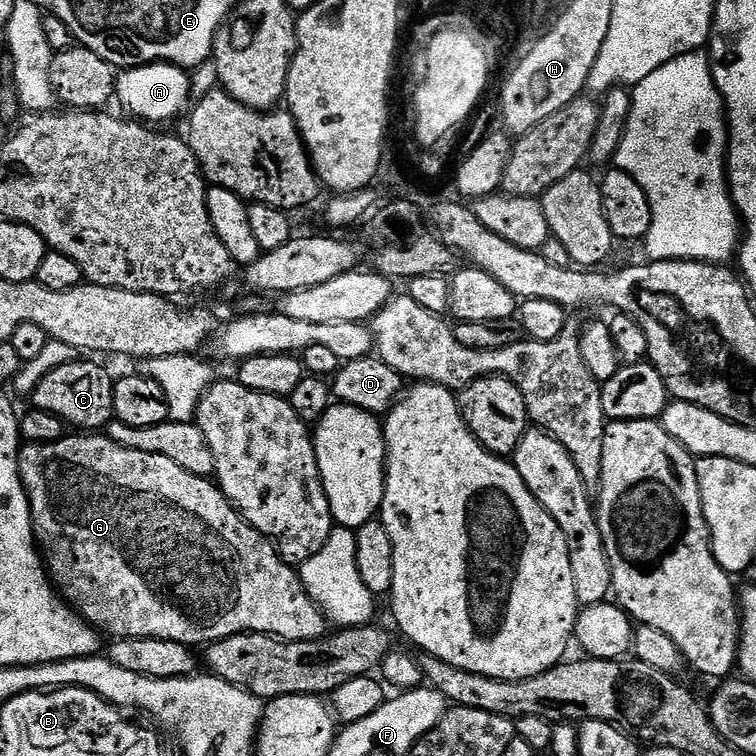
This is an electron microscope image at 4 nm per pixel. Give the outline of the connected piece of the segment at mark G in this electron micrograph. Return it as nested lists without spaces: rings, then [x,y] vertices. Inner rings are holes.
[[[68,434],[53,444],[25,443],[21,447],[19,461],[20,477],[28,491],[32,511],[32,529],[48,575],[65,601],[105,637],[122,640],[166,638],[170,642],[182,642],[189,646],[207,646],[215,640],[230,638],[243,632],[257,632],[275,636],[278,640],[302,642],[320,640],[329,631],[328,621],[324,619],[320,607],[308,597],[308,591],[304,588],[297,569],[280,559],[275,544],[240,517],[239,512],[211,479],[190,474],[190,470],[182,470],[182,466],[170,462],[170,458],[162,458],[162,454],[146,454],[142,450],[118,446],[104,434]]]

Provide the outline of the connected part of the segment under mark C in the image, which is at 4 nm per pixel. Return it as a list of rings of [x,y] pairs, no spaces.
[[[77,358],[71,360],[66,366],[58,366],[58,370],[50,370],[42,382],[33,390],[30,403],[37,412],[54,414],[59,420],[63,420],[65,425],[72,430],[104,430],[114,419],[114,376],[111,376],[100,364],[91,364],[91,359]]]

